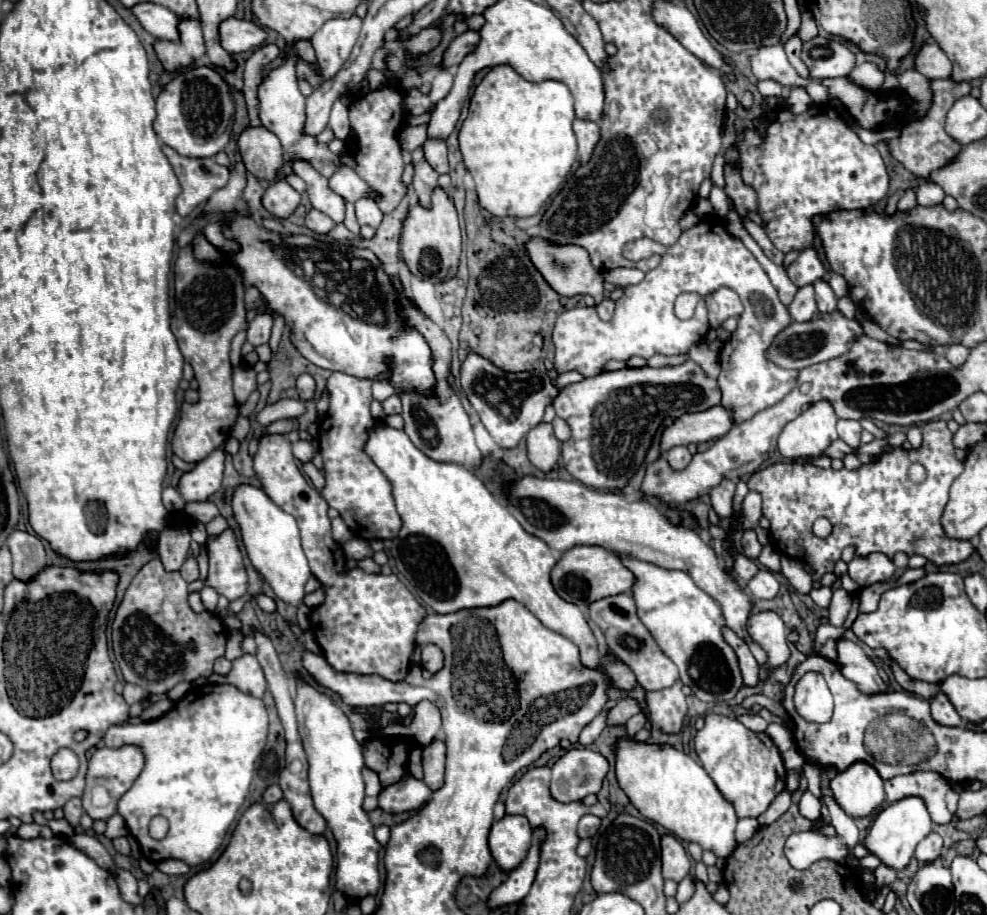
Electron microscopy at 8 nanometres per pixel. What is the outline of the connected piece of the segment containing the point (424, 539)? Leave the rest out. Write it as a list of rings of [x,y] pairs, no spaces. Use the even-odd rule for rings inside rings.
[[[375,422],[367,430],[367,442],[363,450],[391,482],[397,512],[403,520],[403,528],[391,544],[391,556],[397,562],[397,570],[409,580],[415,594],[433,612],[453,614],[463,608],[489,608],[499,606],[505,600],[517,600],[529,612],[533,612],[543,626],[579,644],[583,664],[589,668],[599,664],[601,654],[597,652],[597,642],[589,630],[587,620],[583,618],[581,608],[559,600],[559,594],[555,588],[551,588],[549,572],[555,564],[551,548],[537,536],[529,534],[507,510],[507,506],[495,500],[485,484],[469,468],[461,464],[439,464],[427,458],[419,448],[415,448],[403,430],[395,430],[381,422]]]

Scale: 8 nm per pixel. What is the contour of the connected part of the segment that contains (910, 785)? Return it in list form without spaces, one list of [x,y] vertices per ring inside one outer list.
[[[917,770],[885,780],[885,794],[889,802],[897,802],[905,796],[919,796],[925,800],[927,810],[931,812],[931,820],[935,824],[945,824],[953,818],[953,814],[945,808],[947,790],[949,782],[931,770]]]

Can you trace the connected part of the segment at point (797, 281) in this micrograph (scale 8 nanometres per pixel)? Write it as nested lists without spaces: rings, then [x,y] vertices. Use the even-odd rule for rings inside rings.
[[[807,248],[799,254],[799,258],[787,268],[787,276],[795,286],[807,286],[813,284],[817,278],[823,278],[825,266],[819,260],[819,254],[815,248]]]

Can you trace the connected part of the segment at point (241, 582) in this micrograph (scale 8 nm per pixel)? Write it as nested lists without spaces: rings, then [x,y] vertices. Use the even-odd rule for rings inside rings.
[[[225,530],[217,538],[207,540],[209,552],[209,576],[205,586],[215,588],[229,601],[247,592],[247,574],[241,562],[241,552],[231,530]]]

